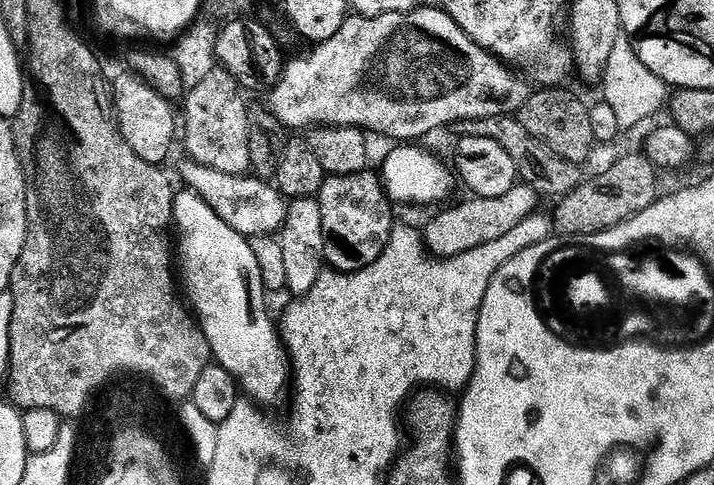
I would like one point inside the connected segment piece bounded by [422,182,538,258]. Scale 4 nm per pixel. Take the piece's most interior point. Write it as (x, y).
(475, 222)

